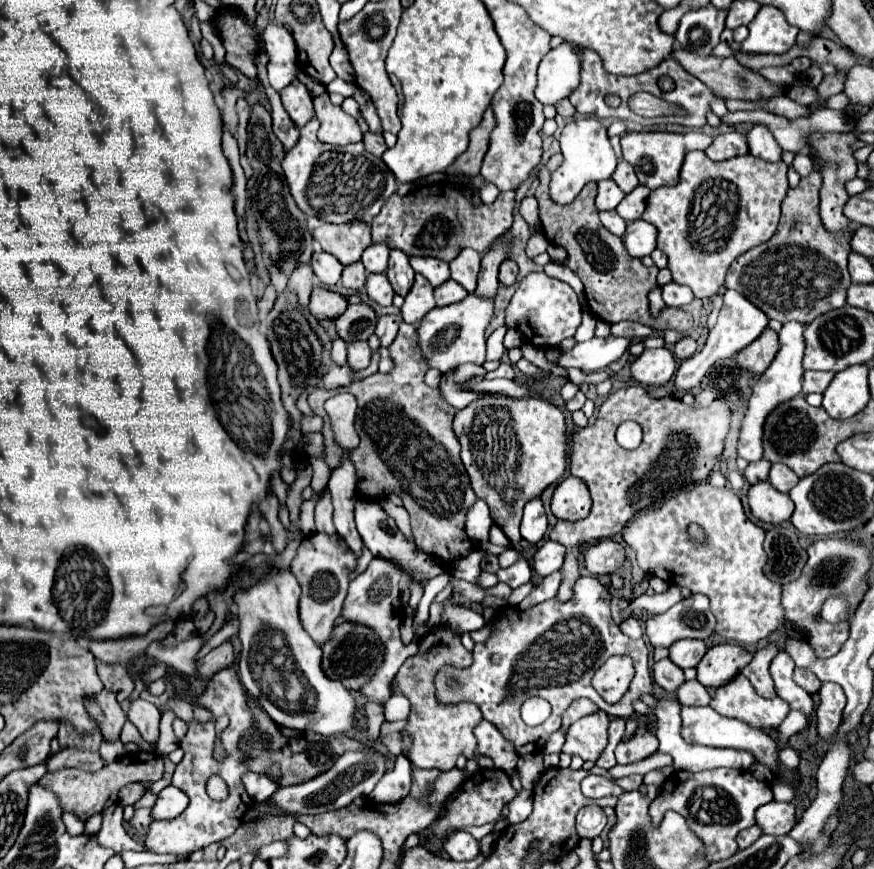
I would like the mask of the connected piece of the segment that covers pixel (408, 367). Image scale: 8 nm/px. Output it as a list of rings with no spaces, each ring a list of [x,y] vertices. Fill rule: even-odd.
[[[402,322],[388,350],[396,364],[392,372],[376,372],[342,388],[358,400],[356,432],[360,444],[348,452],[358,470],[358,498],[380,500],[390,492],[398,494],[410,514],[418,550],[430,552],[450,566],[478,548],[466,534],[466,512],[478,498],[470,488],[460,460],[460,444],[452,432],[454,408],[424,382],[428,364],[418,352],[416,326]]]

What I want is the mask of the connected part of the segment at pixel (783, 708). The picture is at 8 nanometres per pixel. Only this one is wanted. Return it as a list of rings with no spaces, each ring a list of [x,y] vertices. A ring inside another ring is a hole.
[[[738,674],[726,686],[720,686],[710,702],[710,706],[730,718],[748,722],[754,728],[778,728],[788,716],[790,706],[782,698],[762,698],[754,692],[754,686],[746,676]]]

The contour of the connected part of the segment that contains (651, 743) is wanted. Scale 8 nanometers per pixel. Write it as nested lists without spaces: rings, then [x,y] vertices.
[[[640,726],[632,738],[622,740],[616,748],[616,760],[618,764],[630,764],[636,760],[642,760],[658,750],[658,738],[648,726]]]

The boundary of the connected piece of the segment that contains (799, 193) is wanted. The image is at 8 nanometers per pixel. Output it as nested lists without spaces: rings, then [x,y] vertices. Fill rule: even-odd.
[[[814,170],[796,188],[790,188],[782,202],[780,224],[772,240],[738,256],[726,274],[726,288],[738,290],[768,318],[782,324],[790,320],[808,324],[822,316],[822,312],[842,308],[846,304],[846,290],[852,284],[846,268],[850,246],[840,246],[838,238],[824,230],[820,222],[820,186],[822,176]]]

